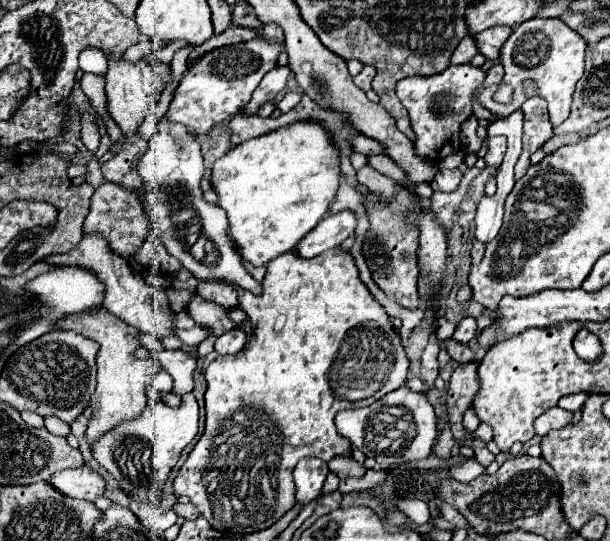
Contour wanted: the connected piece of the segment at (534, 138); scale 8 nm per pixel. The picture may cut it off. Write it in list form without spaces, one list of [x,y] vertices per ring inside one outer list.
[[[530,98],[522,104],[524,112],[524,138],[522,138],[522,154],[516,162],[516,178],[522,178],[530,166],[530,156],[538,148],[542,148],[552,138],[552,124],[548,122],[548,110],[544,98]]]

